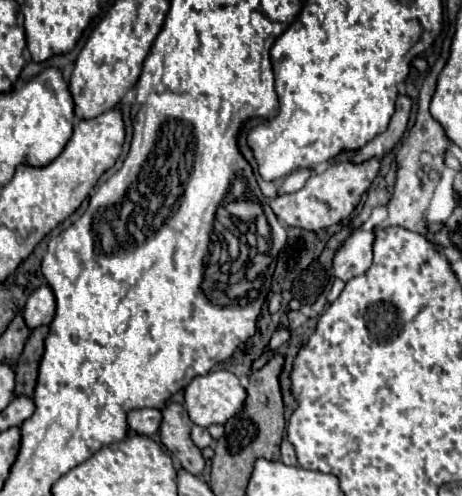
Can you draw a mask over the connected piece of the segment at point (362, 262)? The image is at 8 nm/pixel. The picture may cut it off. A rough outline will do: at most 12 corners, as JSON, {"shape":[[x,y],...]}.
{"shape":[[354,229],[334,255],[334,277],[350,281],[372,263],[374,229]]}

